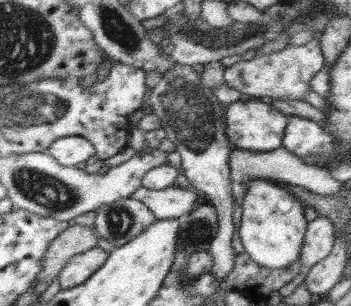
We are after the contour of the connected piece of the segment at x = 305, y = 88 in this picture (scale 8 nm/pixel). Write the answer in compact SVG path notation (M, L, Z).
M314 38L304 46L288 44L285 49L267 56L255 56L233 67L225 68L224 84L248 97L269 97L280 101L305 99L311 92L313 76L324 70L324 60L319 40Z

